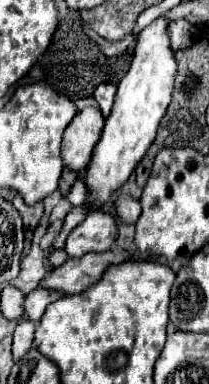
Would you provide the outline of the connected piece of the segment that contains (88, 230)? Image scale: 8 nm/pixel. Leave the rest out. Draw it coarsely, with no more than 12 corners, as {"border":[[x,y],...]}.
{"border":[[93,210],[69,234],[73,258],[107,252],[117,240],[109,212]]}

